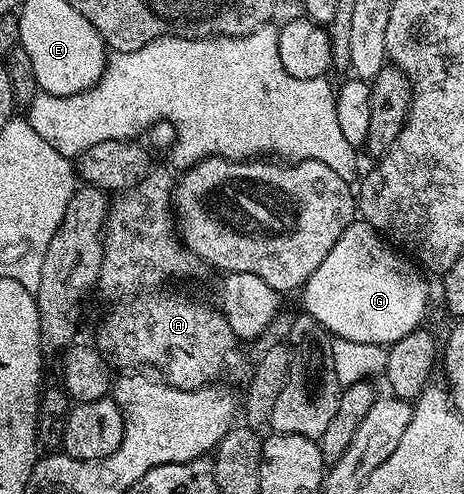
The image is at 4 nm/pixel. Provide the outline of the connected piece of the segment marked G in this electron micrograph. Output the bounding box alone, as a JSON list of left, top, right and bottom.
[299,219,429,347]

